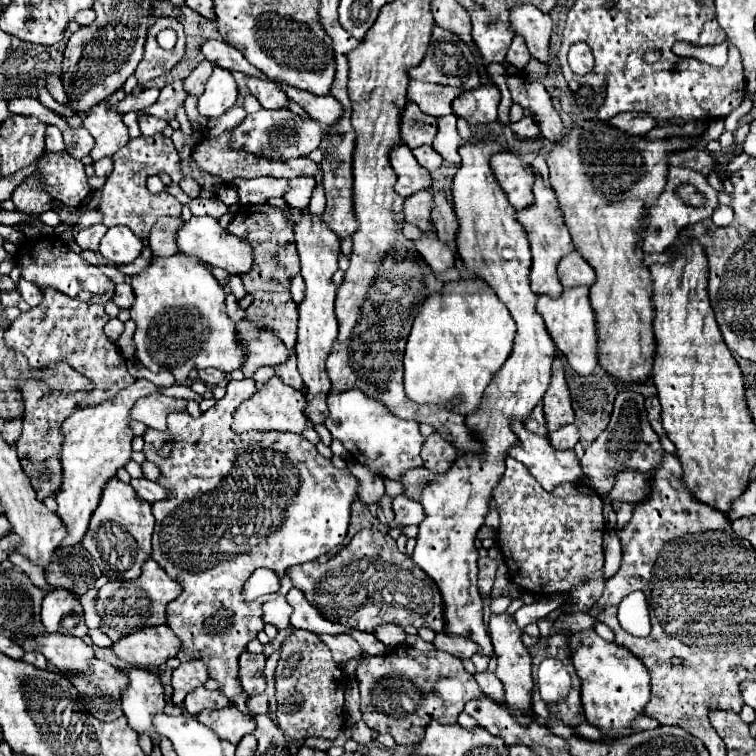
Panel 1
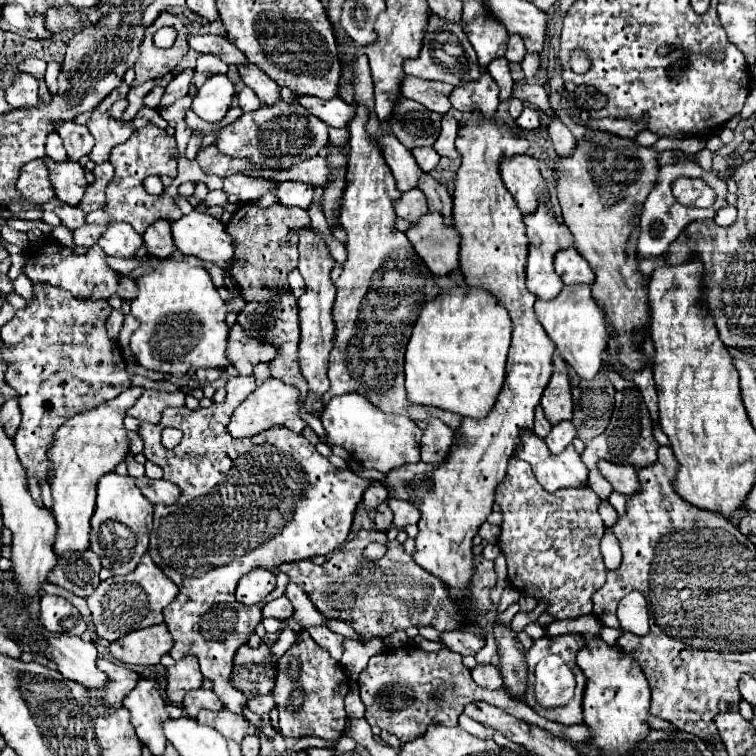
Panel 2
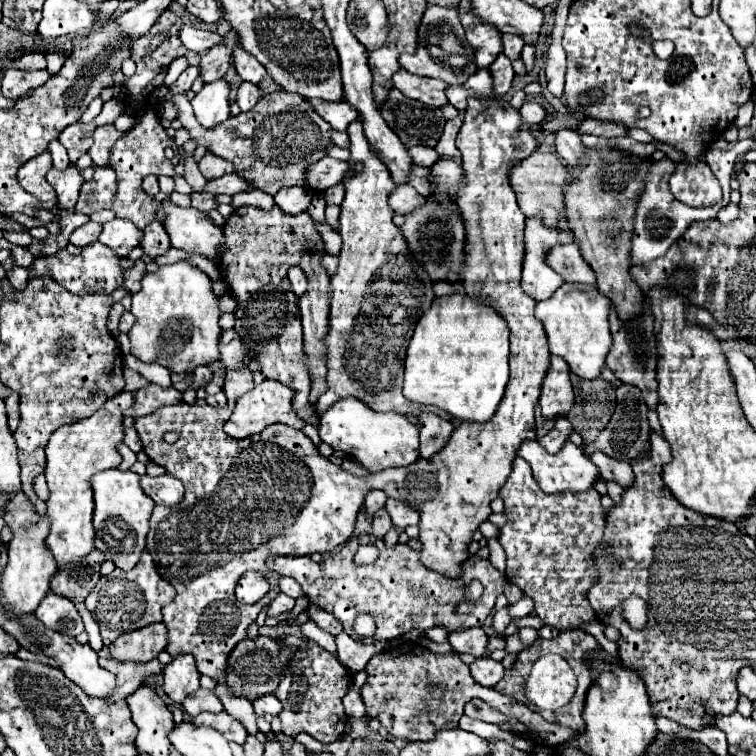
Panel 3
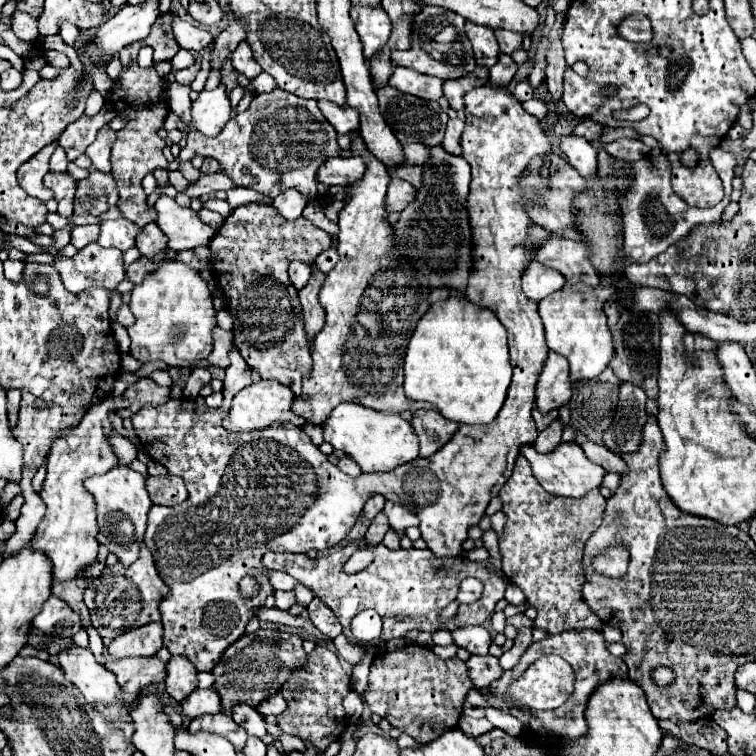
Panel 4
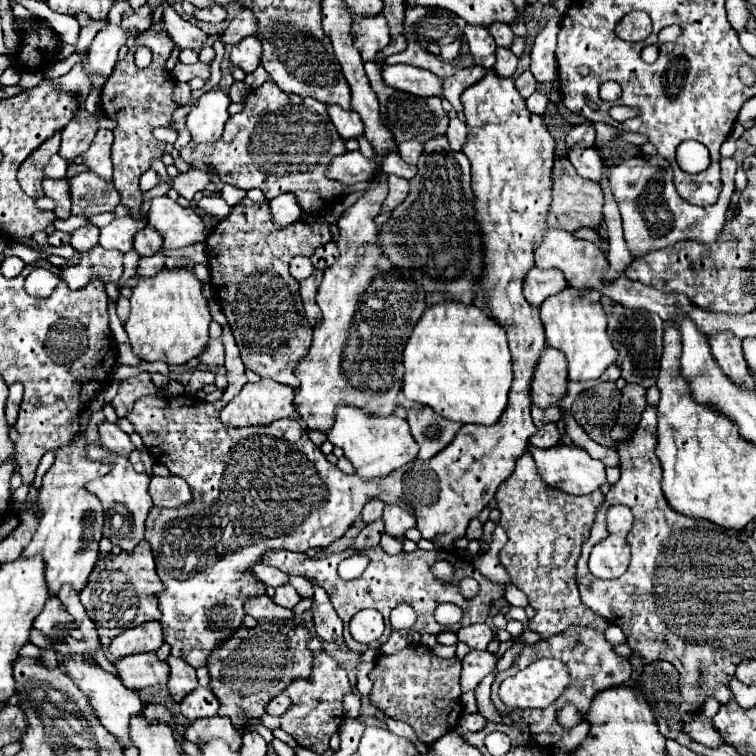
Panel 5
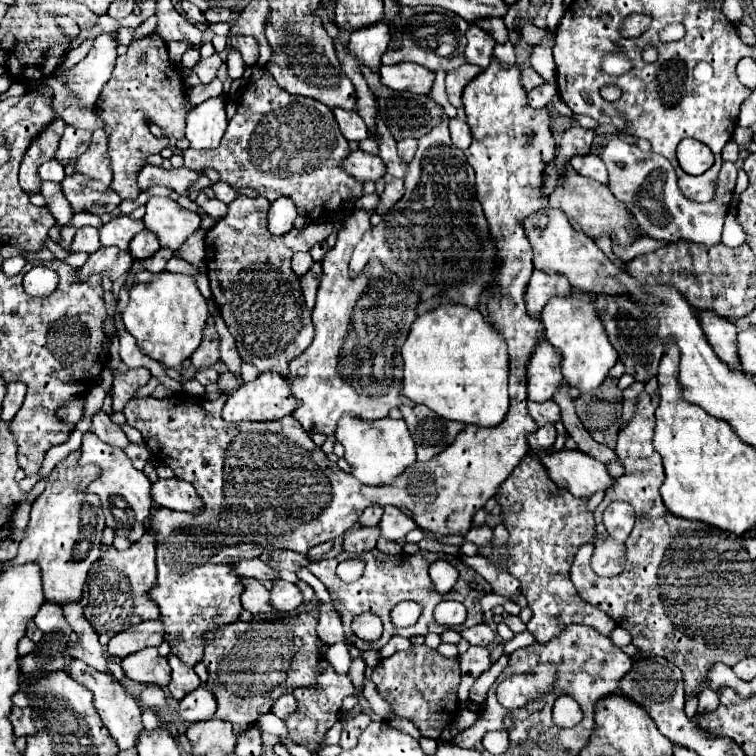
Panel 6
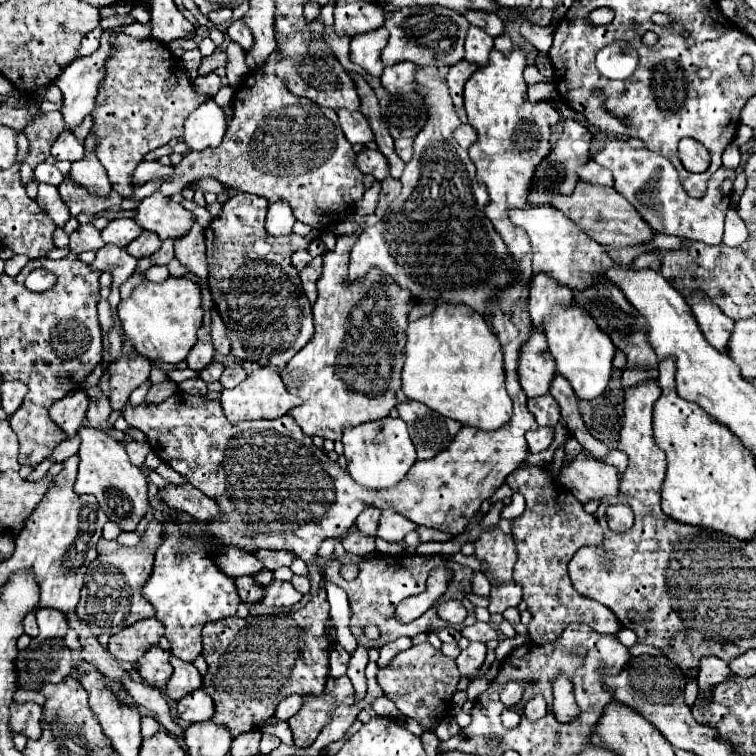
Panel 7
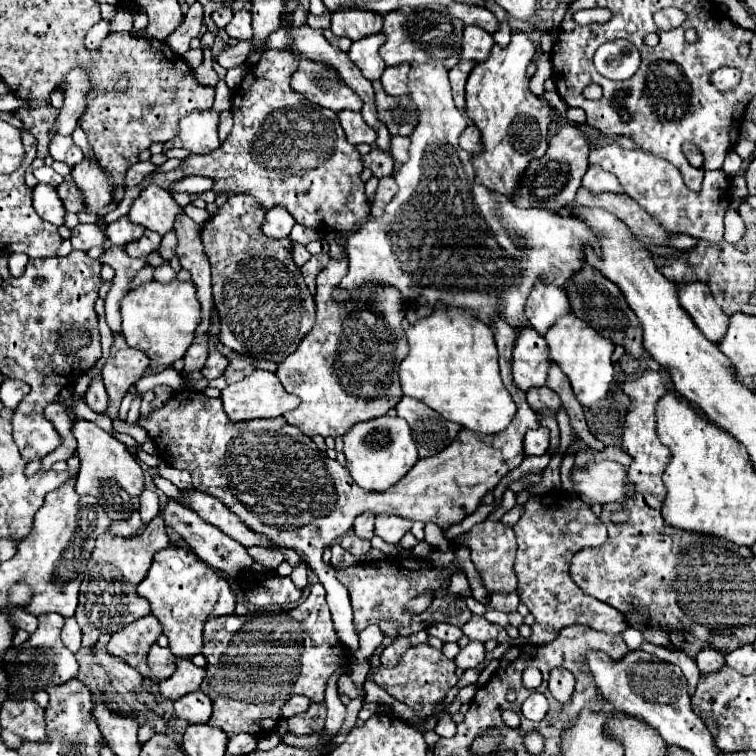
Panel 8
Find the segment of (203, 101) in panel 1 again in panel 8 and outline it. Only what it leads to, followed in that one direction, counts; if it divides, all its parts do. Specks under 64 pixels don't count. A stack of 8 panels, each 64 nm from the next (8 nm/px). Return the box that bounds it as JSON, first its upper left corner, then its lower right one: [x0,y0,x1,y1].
[180,110,220,154]

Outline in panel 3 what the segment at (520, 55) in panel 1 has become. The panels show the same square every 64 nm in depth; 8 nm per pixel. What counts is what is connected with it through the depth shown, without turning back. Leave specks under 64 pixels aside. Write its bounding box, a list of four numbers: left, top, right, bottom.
[502,34,524,60]

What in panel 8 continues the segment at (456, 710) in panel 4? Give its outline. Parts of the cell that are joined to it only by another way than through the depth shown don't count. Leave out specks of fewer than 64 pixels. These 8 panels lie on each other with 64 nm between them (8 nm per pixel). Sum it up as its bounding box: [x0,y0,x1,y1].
[374,644,458,720]

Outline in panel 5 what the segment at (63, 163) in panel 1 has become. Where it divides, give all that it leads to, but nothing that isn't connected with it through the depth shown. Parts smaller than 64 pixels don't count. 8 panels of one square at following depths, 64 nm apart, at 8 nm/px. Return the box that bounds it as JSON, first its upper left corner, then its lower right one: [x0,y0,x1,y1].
[42,178,70,218]

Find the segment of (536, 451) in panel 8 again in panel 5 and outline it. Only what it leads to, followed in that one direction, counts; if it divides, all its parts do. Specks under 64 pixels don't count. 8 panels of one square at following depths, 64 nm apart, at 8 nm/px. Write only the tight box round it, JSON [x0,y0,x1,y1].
[530,422,560,448]

